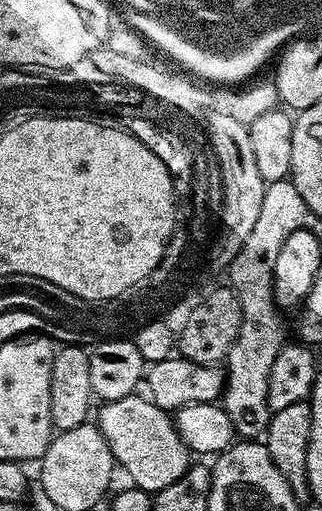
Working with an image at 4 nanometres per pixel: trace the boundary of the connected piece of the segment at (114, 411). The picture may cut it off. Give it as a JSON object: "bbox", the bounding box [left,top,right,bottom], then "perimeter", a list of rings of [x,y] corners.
{"bbox":[98,395,190,495],"perimeter":[[[144,395],[123,397],[99,406],[98,424],[112,452],[113,462],[128,472],[133,486],[153,495],[170,487],[190,464],[190,451],[178,435],[176,422]]]}

